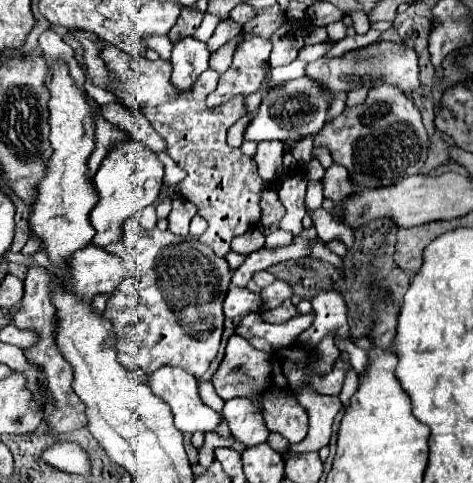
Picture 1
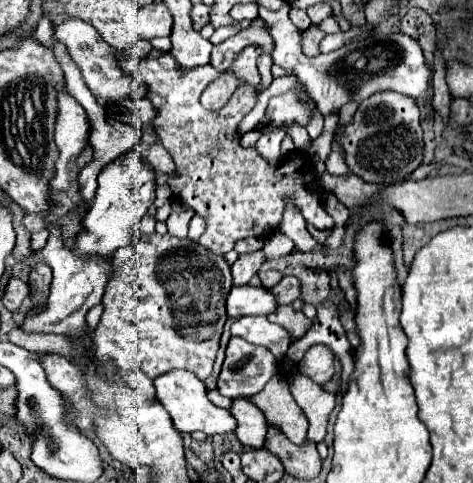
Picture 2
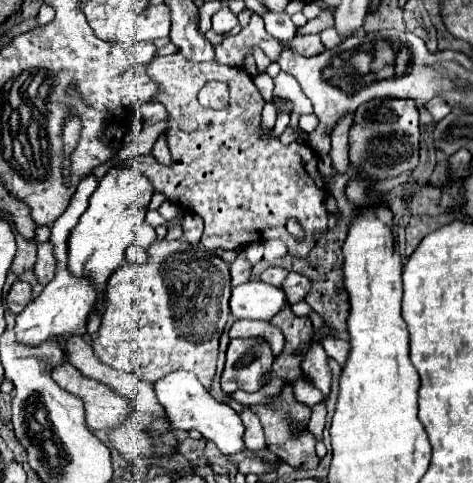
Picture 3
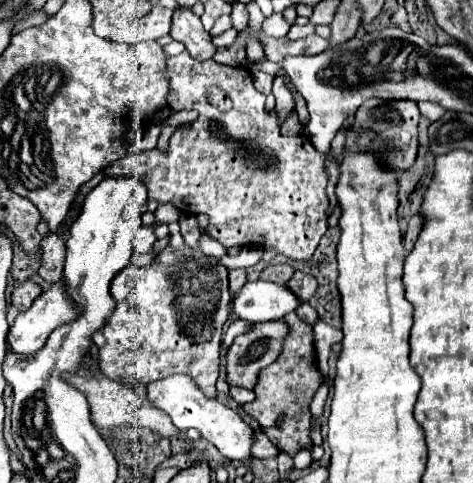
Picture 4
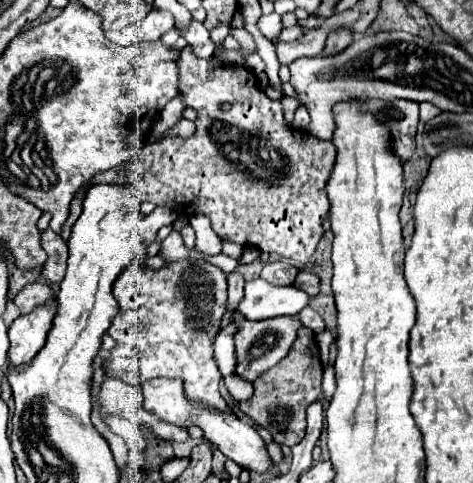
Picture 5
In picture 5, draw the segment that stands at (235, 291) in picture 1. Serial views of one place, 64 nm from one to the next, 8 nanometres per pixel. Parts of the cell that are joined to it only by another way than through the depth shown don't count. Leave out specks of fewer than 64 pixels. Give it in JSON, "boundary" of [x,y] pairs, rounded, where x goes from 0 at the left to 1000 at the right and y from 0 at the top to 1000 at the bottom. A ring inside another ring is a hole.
{"boundary":[[[541,576],[520,584],[516,617],[499,642],[524,663],[562,663],[584,654],[626,654],[651,625],[655,613],[626,592],[575,592],[571,584]]]}

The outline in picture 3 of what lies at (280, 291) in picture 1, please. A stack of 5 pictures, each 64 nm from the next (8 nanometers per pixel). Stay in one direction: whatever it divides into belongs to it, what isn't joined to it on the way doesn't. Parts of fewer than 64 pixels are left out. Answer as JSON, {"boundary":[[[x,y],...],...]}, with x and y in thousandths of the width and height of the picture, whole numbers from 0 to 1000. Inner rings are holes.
{"boundary":[[[613,563],[605,571],[605,580],[592,592],[596,605],[605,605],[605,625],[609,629],[626,629],[634,625],[647,609],[651,609],[651,576],[638,576],[630,563]]]}

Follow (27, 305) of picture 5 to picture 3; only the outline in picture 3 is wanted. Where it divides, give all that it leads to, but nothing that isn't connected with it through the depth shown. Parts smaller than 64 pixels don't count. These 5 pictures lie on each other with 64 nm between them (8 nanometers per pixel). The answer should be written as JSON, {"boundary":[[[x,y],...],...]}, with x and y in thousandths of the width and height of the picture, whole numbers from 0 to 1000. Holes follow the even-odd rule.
{"boundary":[[[34,580],[13,613],[13,634],[30,646],[30,650],[42,650],[55,629],[63,625],[63,613],[68,613],[68,596],[59,584],[47,584],[47,580]]]}

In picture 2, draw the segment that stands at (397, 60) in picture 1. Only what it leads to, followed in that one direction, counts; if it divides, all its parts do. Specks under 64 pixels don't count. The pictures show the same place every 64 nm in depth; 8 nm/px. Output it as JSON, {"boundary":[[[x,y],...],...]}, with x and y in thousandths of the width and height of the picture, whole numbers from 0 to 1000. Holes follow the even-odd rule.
{"boundary":[[[596,12],[592,21],[584,25],[571,25],[562,17],[545,17],[550,25],[550,37],[562,46],[567,54],[567,66],[579,83],[579,104],[575,104],[575,120],[584,133],[600,133],[600,112],[579,112],[579,108],[605,108],[605,141],[617,145],[626,153],[626,161],[647,178],[647,190],[660,199],[660,207],[668,207],[672,215],[672,228],[681,240],[693,240],[698,232],[710,232],[719,228],[727,215],[736,211],[765,211],[770,203],[795,195],[795,190],[812,190],[812,186],[833,186],[833,190],[846,190],[846,195],[858,195],[858,199],[888,199],[905,186],[905,166],[909,166],[909,145],[896,137],[896,116],[892,116],[892,104],[888,104],[888,91],[858,75],[858,70],[786,70],[778,75],[774,83],[761,83],[761,87],[740,87],[740,91],[727,91],[723,99],[698,108],[698,112],[672,112],[664,120],[651,120],[638,112],[634,104],[634,66],[630,58],[613,46],[609,37],[609,21],[613,12]]]}

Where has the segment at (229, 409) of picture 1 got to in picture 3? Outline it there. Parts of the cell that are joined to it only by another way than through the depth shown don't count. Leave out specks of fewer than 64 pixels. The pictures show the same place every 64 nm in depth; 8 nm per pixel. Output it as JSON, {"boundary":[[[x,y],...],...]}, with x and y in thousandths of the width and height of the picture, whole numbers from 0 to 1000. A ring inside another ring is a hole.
{"boundary":[[[516,841],[507,865],[512,865],[516,882],[520,882],[520,894],[516,894],[516,923],[520,923],[520,932],[533,936],[533,940],[562,940],[558,890],[550,882],[545,861],[537,861],[537,853],[524,841]]]}

